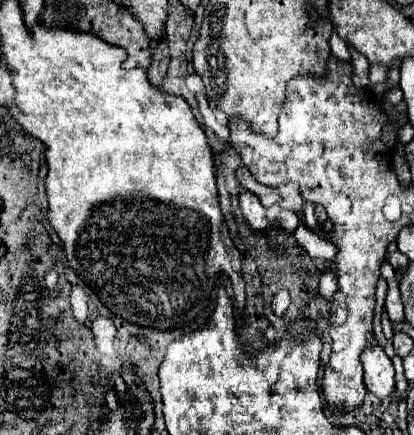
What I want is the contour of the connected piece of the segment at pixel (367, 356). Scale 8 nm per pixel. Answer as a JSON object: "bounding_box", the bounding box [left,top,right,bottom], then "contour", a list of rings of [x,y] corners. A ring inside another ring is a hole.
{"bounding_box":[361,344,395,398],"contour":[[[379,344],[375,348],[369,348],[361,354],[361,362],[365,368],[365,386],[371,394],[377,398],[387,398],[395,390],[395,380],[393,380],[393,362],[389,356],[383,352]]]}

